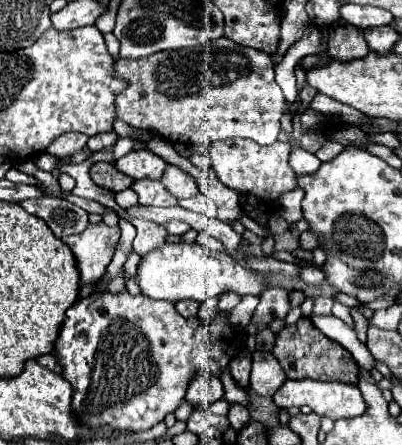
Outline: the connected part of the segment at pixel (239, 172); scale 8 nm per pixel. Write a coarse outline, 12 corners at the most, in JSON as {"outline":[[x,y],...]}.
{"outline":[[211,143],[213,171],[237,193],[275,203],[297,187],[289,143]]}

